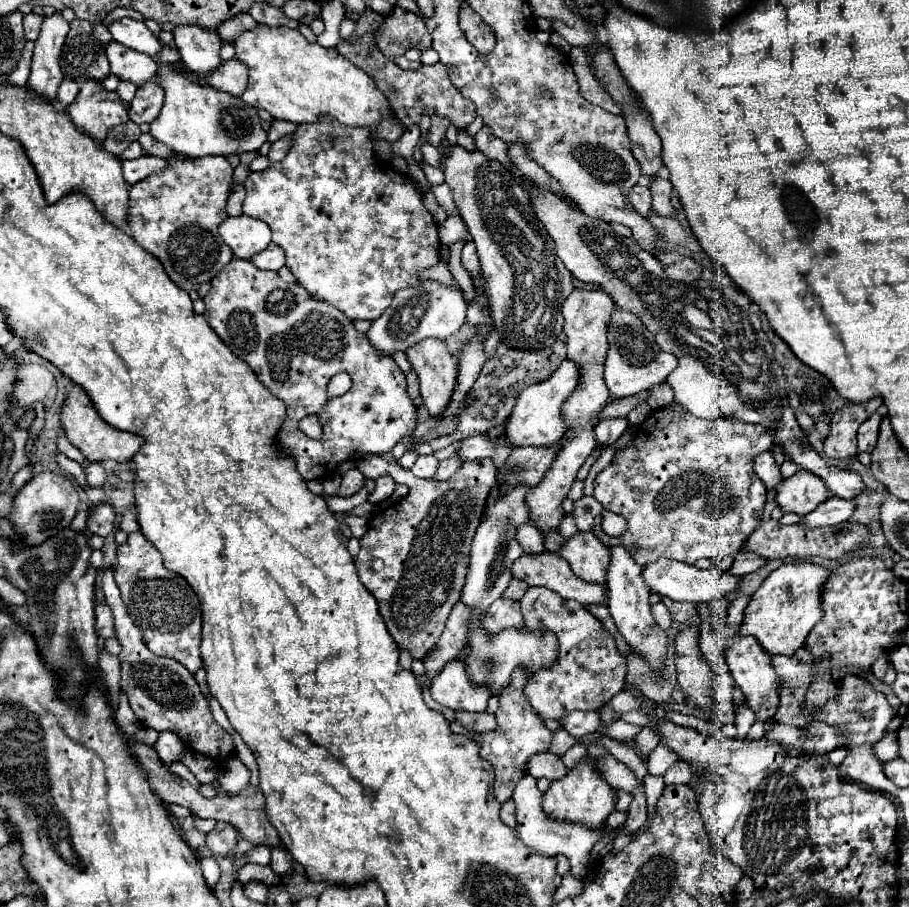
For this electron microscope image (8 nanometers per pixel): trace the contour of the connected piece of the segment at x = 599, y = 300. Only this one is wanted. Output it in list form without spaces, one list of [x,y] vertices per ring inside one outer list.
[[[573,290],[569,298],[563,302],[563,316],[565,316],[565,328],[563,332],[567,334],[567,358],[573,360],[579,366],[579,382],[577,382],[577,392],[569,396],[569,400],[563,406],[563,422],[567,426],[565,430],[565,440],[543,476],[543,480],[533,486],[527,494],[527,508],[529,508],[529,518],[537,526],[541,534],[559,530],[563,522],[563,500],[567,498],[571,484],[577,478],[579,468],[585,464],[589,454],[595,450],[597,442],[593,438],[593,428],[599,420],[601,406],[609,402],[609,390],[603,382],[603,364],[607,358],[607,324],[609,316],[613,314],[615,302],[609,294],[605,292],[587,292],[587,290]]]

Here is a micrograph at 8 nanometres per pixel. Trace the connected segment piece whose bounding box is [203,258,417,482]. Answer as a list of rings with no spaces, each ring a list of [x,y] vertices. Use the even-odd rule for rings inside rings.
[[[233,258],[233,260],[213,278],[211,290],[209,290],[209,294],[207,294],[203,300],[205,300],[205,312],[203,312],[203,316],[205,316],[205,320],[209,322],[209,326],[217,332],[217,336],[231,348],[231,352],[233,352],[237,358],[245,360],[245,362],[251,366],[251,370],[257,374],[257,378],[261,380],[261,384],[267,386],[267,390],[269,390],[273,396],[277,396],[279,400],[285,402],[285,406],[287,406],[287,420],[283,422],[281,430],[277,432],[277,444],[281,446],[281,450],[283,450],[285,454],[289,454],[289,456],[295,460],[297,470],[299,470],[299,474],[303,476],[303,480],[319,480],[319,482],[329,480],[329,478],[337,472],[337,466],[339,466],[341,462],[347,462],[347,460],[349,460],[349,462],[359,462],[365,454],[385,454],[385,452],[391,452],[393,446],[395,446],[401,438],[413,434],[415,424],[417,424],[417,408],[415,408],[415,404],[413,404],[413,402],[409,400],[409,396],[407,396],[407,390],[405,390],[405,386],[407,386],[407,384],[405,384],[405,374],[399,370],[399,366],[395,364],[395,360],[393,360],[391,356],[377,354],[377,350],[373,350],[371,342],[367,342],[369,338],[365,338],[365,334],[353,330],[355,326],[353,326],[353,322],[351,322],[349,318],[345,318],[345,314],[341,314],[337,308],[329,306],[327,302],[315,300],[315,298],[313,298],[303,286],[299,286],[297,282],[295,282],[295,284],[283,282],[283,280],[279,278],[277,272],[257,270],[257,268],[253,266],[251,260]],[[339,372],[347,372],[347,374],[351,376],[351,380],[353,380],[353,386],[351,386],[351,390],[349,390],[347,394],[337,396],[337,398],[329,398],[329,396],[327,396],[327,384],[329,384],[329,380],[333,378],[333,374],[339,374]],[[305,416],[317,416],[317,420],[319,420],[319,424],[321,424],[321,428],[323,428],[321,440],[309,438],[307,434],[303,434],[303,432],[299,430],[297,424],[299,424],[299,420],[305,418]]]

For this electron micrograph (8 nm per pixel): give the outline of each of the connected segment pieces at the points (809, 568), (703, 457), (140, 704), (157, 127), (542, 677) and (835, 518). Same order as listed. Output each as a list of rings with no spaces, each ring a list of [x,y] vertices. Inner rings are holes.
[[[799,560],[795,564],[783,564],[759,586],[751,596],[743,622],[741,636],[755,636],[761,648],[769,656],[793,656],[803,644],[811,628],[821,620],[821,586],[825,584],[829,570],[817,564]]]
[[[669,404],[665,408],[659,408],[659,410],[653,410],[643,424],[639,424],[633,432],[633,442],[621,450],[615,452],[615,458],[613,462],[603,470],[599,472],[599,476],[595,478],[595,498],[603,504],[605,510],[609,512],[615,512],[619,516],[623,516],[627,520],[627,530],[621,534],[621,536],[609,536],[603,532],[601,528],[601,522],[603,522],[603,516],[597,516],[595,518],[595,536],[607,546],[623,546],[625,550],[629,550],[631,558],[639,564],[639,566],[647,566],[649,562],[655,562],[657,558],[669,558],[669,560],[677,560],[677,562],[685,562],[685,564],[695,564],[695,560],[699,558],[725,558],[725,556],[735,556],[743,542],[747,540],[747,536],[759,526],[761,522],[761,514],[763,514],[763,506],[765,506],[765,494],[767,494],[767,488],[763,482],[759,482],[759,478],[753,474],[753,458],[765,450],[771,450],[773,446],[773,430],[765,430],[765,432],[759,432],[757,426],[753,424],[743,424],[743,422],[737,422],[737,420],[725,420],[725,418],[719,418],[719,420],[705,420],[705,418],[697,418],[693,414],[689,414],[689,410],[685,410],[683,406],[679,404]]]
[[[111,566],[105,568],[105,572],[103,572],[101,588],[105,594],[105,602],[113,610],[113,624],[117,630],[115,638],[121,644],[121,652],[119,652],[121,690],[125,690],[129,704],[131,704],[131,710],[135,712],[139,722],[143,726],[157,730],[157,732],[171,730],[183,740],[183,744],[189,750],[195,750],[195,752],[205,754],[209,758],[215,758],[217,762],[225,762],[229,756],[235,754],[233,740],[213,720],[211,710],[209,710],[209,702],[203,698],[193,674],[189,674],[189,670],[185,670],[179,662],[169,660],[165,656],[157,656],[145,646],[145,642],[141,640],[139,628],[133,624],[133,620],[129,618],[129,614],[123,606],[123,600],[119,596],[119,588],[113,580],[113,568]]]
[[[161,64],[157,70],[159,84],[165,90],[165,104],[159,116],[149,124],[155,140],[167,144],[179,154],[185,156],[239,156],[241,152],[259,150],[267,140],[265,130],[261,128],[261,118],[257,108],[249,106],[237,96],[211,88],[209,84],[197,86],[197,82],[189,82],[183,74],[177,74],[173,66]]]
[[[529,588],[521,598],[521,612],[529,630],[555,632],[561,648],[559,662],[549,670],[539,670],[525,686],[525,696],[541,718],[559,720],[573,710],[599,710],[625,688],[627,658],[619,654],[615,638],[581,604],[563,600],[547,588]]]
[[[833,496],[833,498],[827,498],[813,512],[803,516],[801,524],[805,524],[807,530],[821,528],[821,526],[837,526],[841,522],[847,522],[849,516],[853,514],[853,510],[855,510],[855,504],[851,500],[843,500],[843,498]]]

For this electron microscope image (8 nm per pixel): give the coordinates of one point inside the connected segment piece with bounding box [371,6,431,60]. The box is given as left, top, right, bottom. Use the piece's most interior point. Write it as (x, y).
(404, 30)

